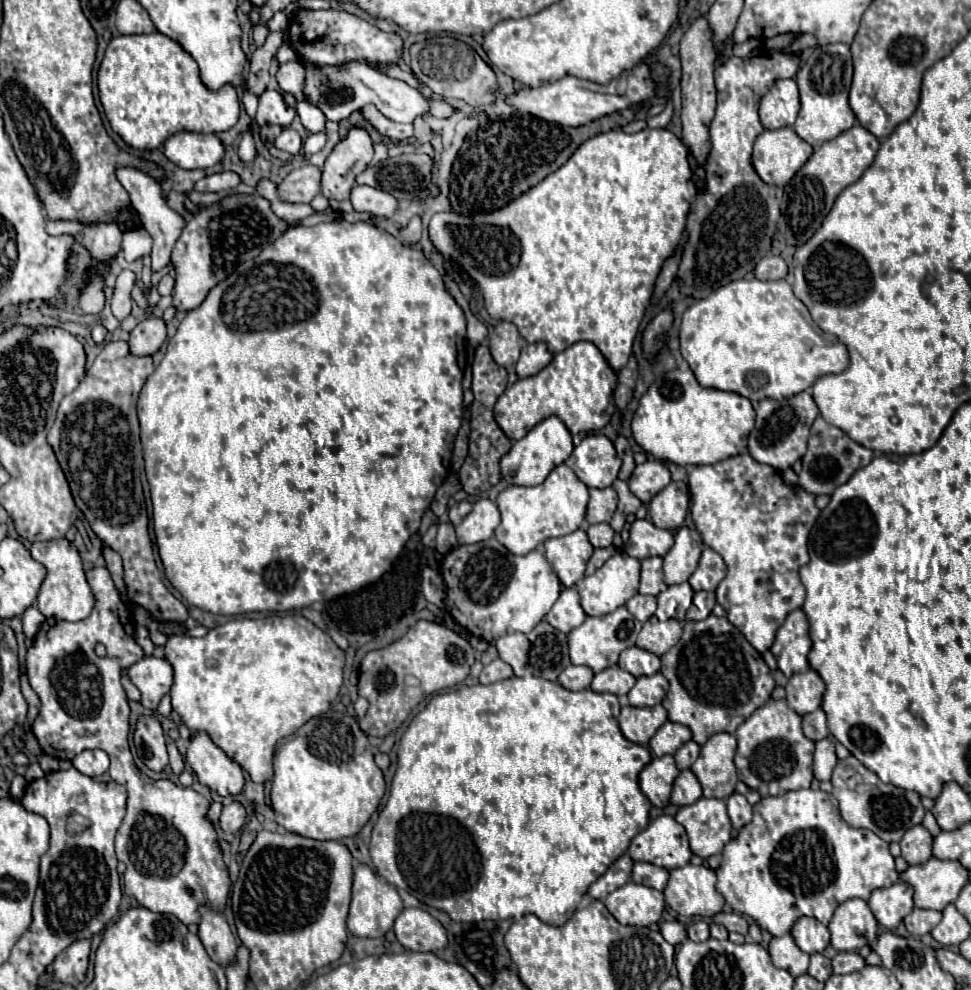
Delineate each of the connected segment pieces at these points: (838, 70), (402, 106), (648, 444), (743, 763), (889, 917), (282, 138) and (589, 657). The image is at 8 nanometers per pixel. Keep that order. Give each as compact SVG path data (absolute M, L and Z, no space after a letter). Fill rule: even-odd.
M826 44L812 48L808 60L804 60L802 68L796 74L802 108L798 120L794 122L794 132L802 140L818 148L824 142L836 138L838 134L854 126L856 116L848 104L850 82L852 82L852 58L848 44Z
M350 62L344 64L340 68L324 68L324 70L316 70L312 66L306 66L306 98L310 102L314 102L314 106L318 106L324 116L332 122L340 122L344 118L348 118L354 110L360 110L366 104L376 104L376 108L388 116L394 122L414 122L414 118L418 116L434 116L434 118L450 118L456 108L452 108L446 100L442 98L426 98L418 88L408 86L406 82L394 80L386 74L376 72L370 66L358 64L358 62Z
M670 370L662 378L658 378L648 392L642 396L638 410L632 418L632 434L634 440L654 458L664 462L674 462L678 466L702 466L714 464L724 458L742 454L748 444L748 434L754 428L754 408L748 398L742 398L734 392L724 392L716 388L704 388L694 378L692 370Z
M768 700L760 706L748 720L744 720L738 730L738 750L736 768L740 780L758 790L762 796L780 796L788 790L810 788L812 774L812 754L814 742L802 732L802 718L786 704L786 700Z
M892 884L890 888L880 888L874 890L868 906L874 914L874 918L886 926L888 930L894 930L914 908L914 900L912 900L912 886L910 884Z
M284 128L282 134L274 140L274 146L276 146L278 150L284 150L284 152L296 156L296 154L300 152L300 148L302 148L302 140L300 140L300 136L298 136L296 130Z
M624 606L604 614L604 616L588 616L578 628L568 632L568 650L572 664L588 666L594 672L600 672L608 666L614 666L618 662L618 656L622 650L636 644L636 636L642 628L642 622L638 622Z

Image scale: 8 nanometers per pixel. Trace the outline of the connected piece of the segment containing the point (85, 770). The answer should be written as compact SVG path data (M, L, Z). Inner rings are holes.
M84 750L72 760L74 768L86 776L102 776L108 770L108 754L104 750Z

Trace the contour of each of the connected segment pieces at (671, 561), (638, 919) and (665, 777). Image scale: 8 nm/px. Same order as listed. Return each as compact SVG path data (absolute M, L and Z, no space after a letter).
M680 528L674 536L674 546L664 556L664 582L682 584L698 566L702 554L702 538L696 530Z
M628 882L614 890L604 900L608 912L620 922L630 926L658 924L664 912L664 894L660 890Z
M672 756L654 758L640 772L640 788L656 808L666 808L670 804L672 782L678 774L680 774L680 770L676 768Z

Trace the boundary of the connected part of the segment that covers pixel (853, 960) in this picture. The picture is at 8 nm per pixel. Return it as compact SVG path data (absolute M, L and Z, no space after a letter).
M838 952L832 958L834 974L850 974L850 972L862 970L864 966L866 966L866 962L858 952Z

